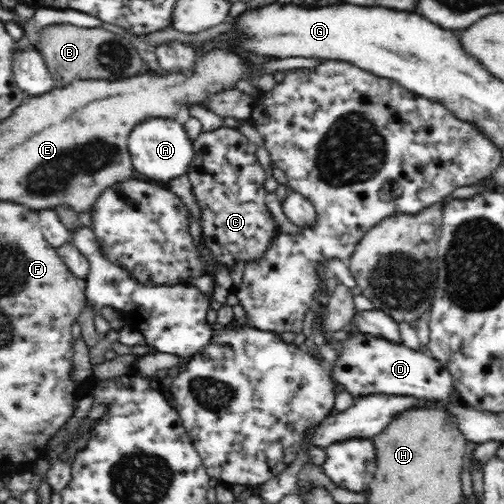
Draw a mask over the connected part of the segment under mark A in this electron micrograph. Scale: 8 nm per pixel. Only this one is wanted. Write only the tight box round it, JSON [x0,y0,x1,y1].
[127,118,194,185]

